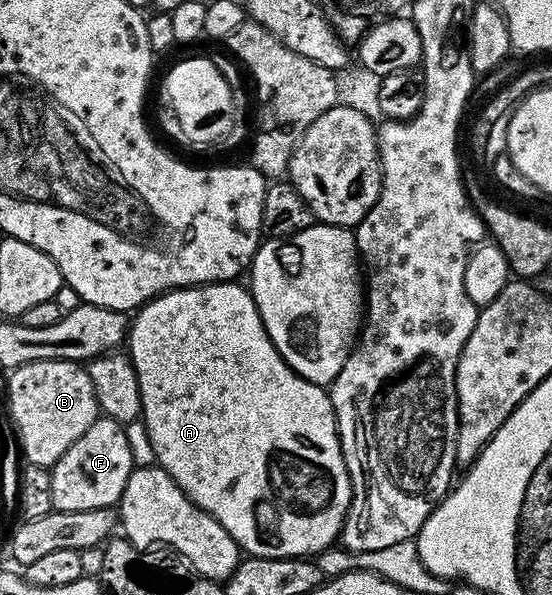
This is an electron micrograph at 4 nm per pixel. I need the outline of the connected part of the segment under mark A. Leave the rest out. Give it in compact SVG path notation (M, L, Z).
M233 280L230 282L212 282L208 286L187 286L181 290L168 290L165 294L160 294L156 298L150 299L147 304L141 306L135 311L134 317L130 322L130 329L126 335L126 353L132 359L132 367L136 373L136 383L140 389L140 409L142 411L142 423L148 429L148 442L152 445L152 450L156 453L155 461L158 463L161 470L171 476L178 488L182 488L182 492L186 492L186 496L195 506L202 508L210 516L214 516L214 520L218 520L218 524L222 524L222 528L226 528L228 535L234 539L237 546L245 555L254 558L307 558L315 556L322 551L329 549L339 539L340 532L344 528L344 522L350 517L348 510L352 506L352 478L348 475L348 462L344 459L344 450L340 447L340 430L338 425L338 411L333 408L332 400L329 391L322 386L315 386L314 383L308 382L301 378L300 375L289 368L284 363L284 357L276 350L276 345L270 340L270 336L266 332L266 328L262 324L262 316L256 307L256 301L252 299L251 293L247 289L240 287L239 281Z

